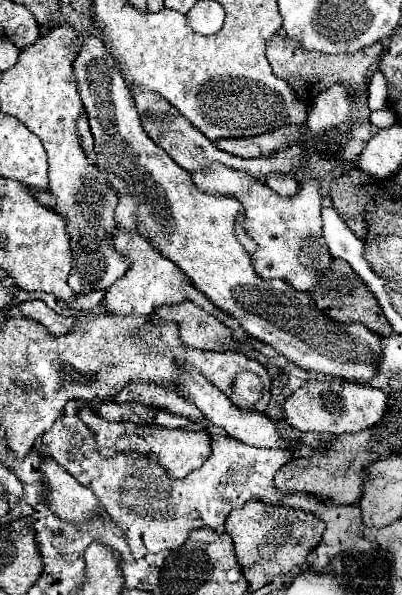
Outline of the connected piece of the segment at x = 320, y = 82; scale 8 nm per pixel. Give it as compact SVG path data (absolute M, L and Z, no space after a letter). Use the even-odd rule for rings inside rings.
M278 33L266 45L266 55L268 55L268 61L272 65L272 73L278 79L284 79L292 87L296 97L302 99L304 103L306 101L312 103L318 97L318 93L322 93L324 89L328 89L332 85L344 85L348 95L354 97L356 85L366 85L366 75L368 75L370 67L374 65L374 61L380 59L380 53L382 53L380 43L368 45L366 49L360 49L354 53L342 53L342 55L306 51L290 37L282 37Z

